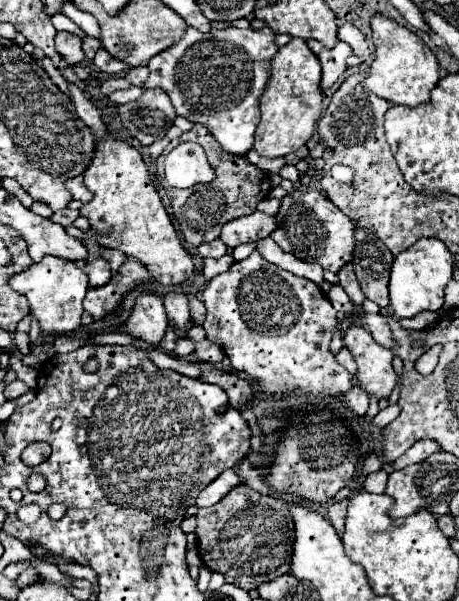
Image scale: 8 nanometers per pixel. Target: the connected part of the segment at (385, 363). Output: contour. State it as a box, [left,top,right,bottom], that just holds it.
[343,326,395,398]

